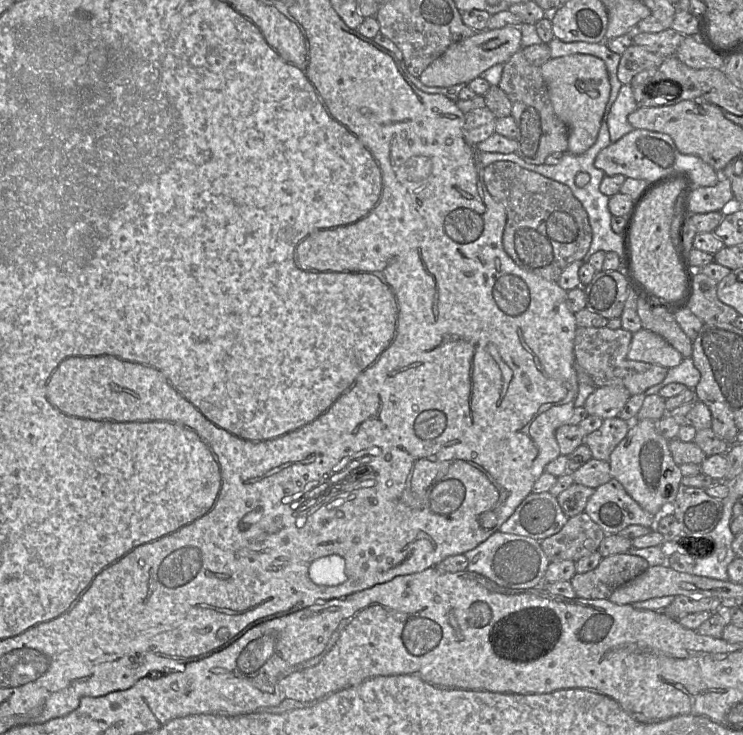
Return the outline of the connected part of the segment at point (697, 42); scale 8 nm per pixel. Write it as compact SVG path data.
M686 36L675 52L681 62L695 69L723 69L724 59L715 54L699 37Z

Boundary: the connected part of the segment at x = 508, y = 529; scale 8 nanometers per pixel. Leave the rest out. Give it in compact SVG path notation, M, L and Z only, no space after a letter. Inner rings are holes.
M531 492L501 525L499 531L540 542L558 533L567 521L568 517L550 492Z

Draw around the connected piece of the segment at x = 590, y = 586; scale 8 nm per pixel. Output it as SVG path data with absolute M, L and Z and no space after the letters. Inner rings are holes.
M628 553L603 557L599 565L586 573L576 573L570 580L576 598L609 599L620 586L648 569L642 557Z

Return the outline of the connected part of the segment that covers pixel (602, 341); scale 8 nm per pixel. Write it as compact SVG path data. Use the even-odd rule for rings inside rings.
M577 327L574 337L574 360L576 365L591 376L595 387L621 386L628 390L630 395L643 394L655 385L660 384L666 377L668 368L656 364L633 361L627 358L633 333L619 329L609 329L607 327Z

